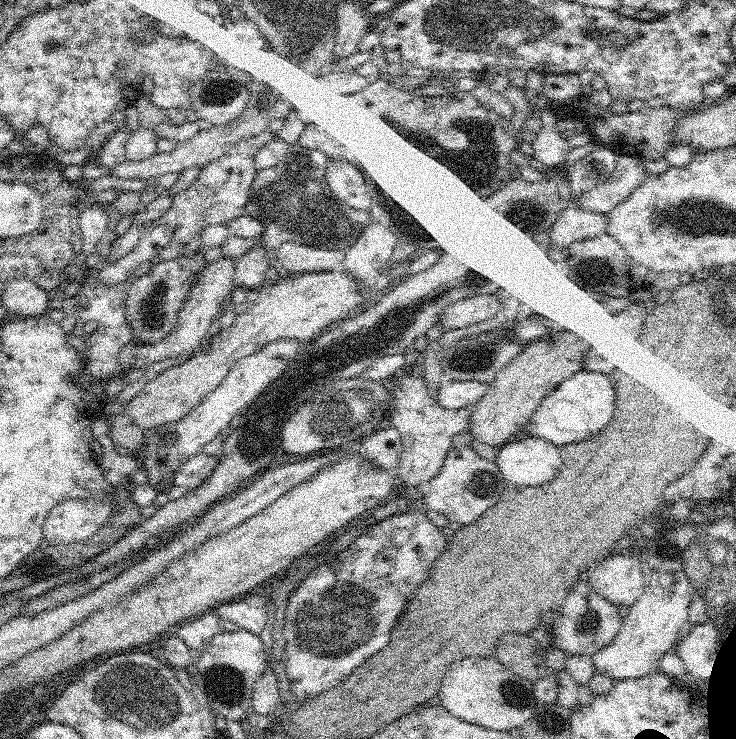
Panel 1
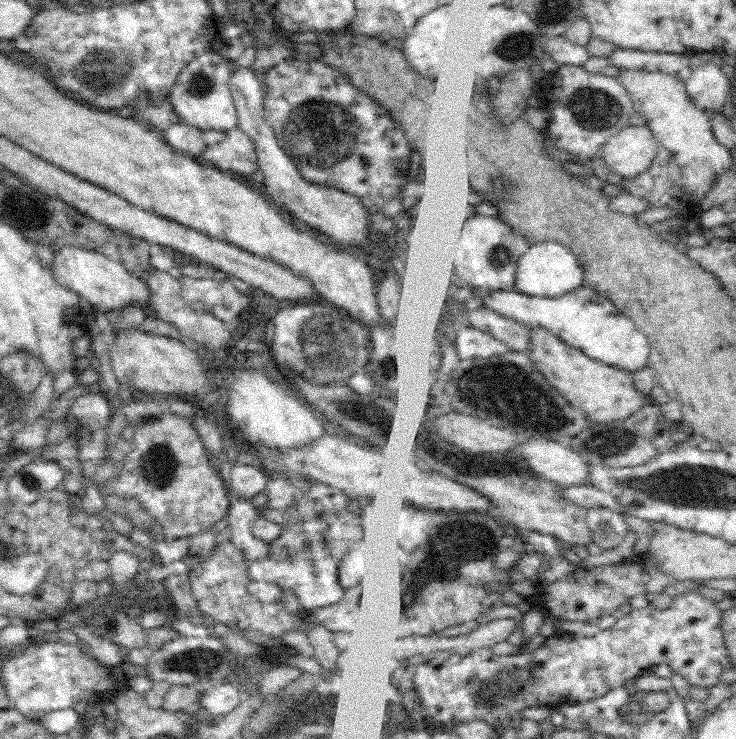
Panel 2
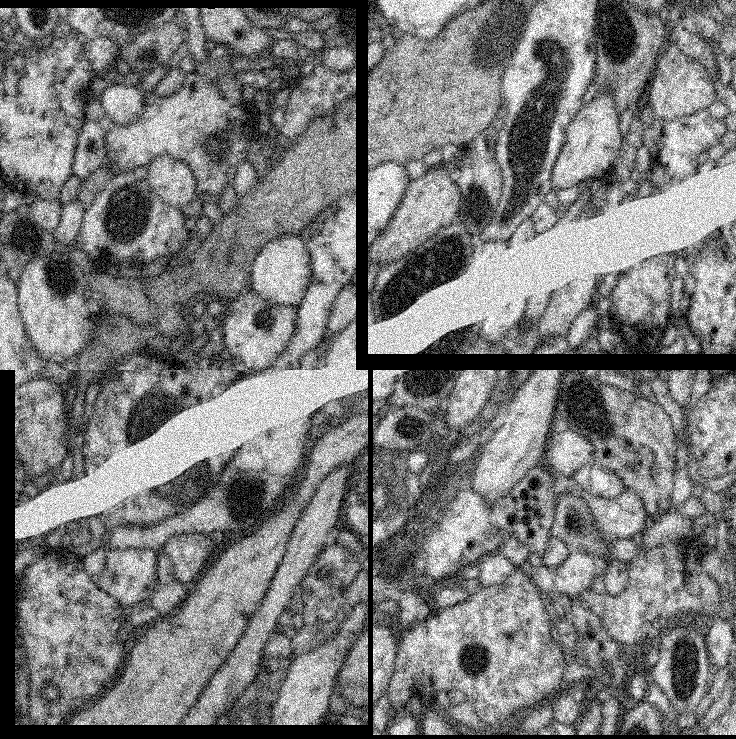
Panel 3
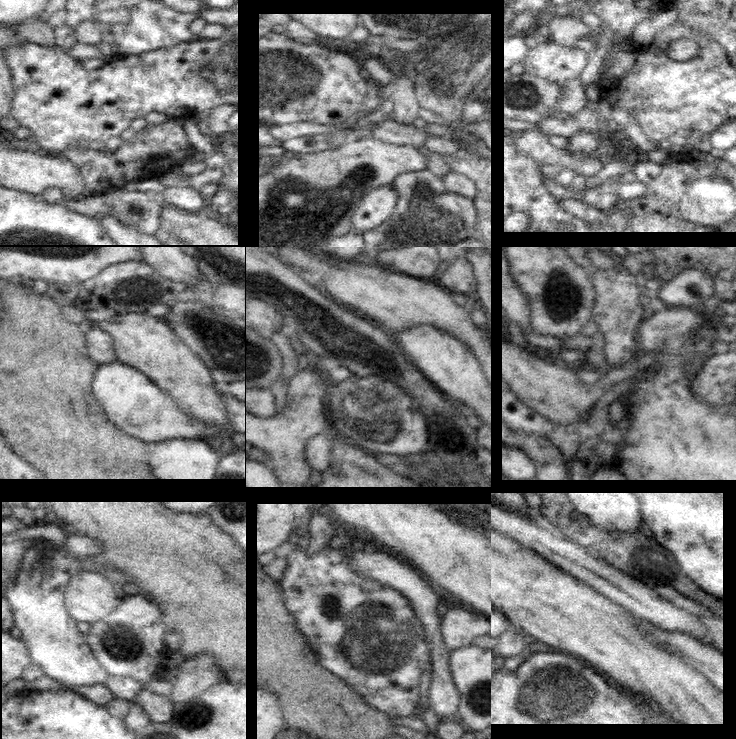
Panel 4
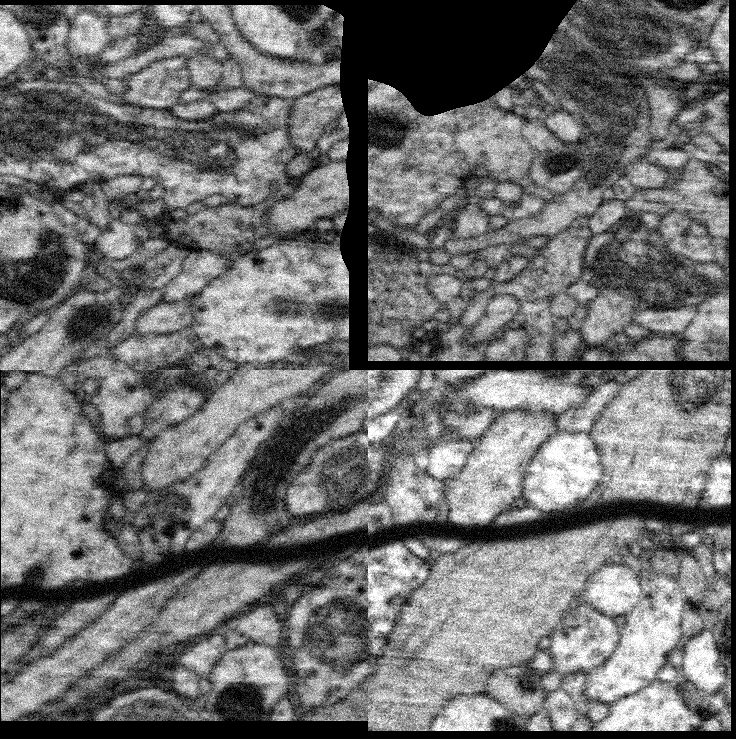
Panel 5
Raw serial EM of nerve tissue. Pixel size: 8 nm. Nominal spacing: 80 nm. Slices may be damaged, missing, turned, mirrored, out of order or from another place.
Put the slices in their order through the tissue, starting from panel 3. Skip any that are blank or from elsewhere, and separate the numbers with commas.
3, 2, 4, 1, 5

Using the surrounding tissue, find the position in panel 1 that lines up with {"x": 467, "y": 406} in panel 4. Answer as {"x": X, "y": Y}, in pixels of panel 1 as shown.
{"x": 236, "y": 410}

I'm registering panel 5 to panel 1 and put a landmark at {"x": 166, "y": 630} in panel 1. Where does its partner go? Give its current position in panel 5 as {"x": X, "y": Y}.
{"x": 173, "y": 661}

